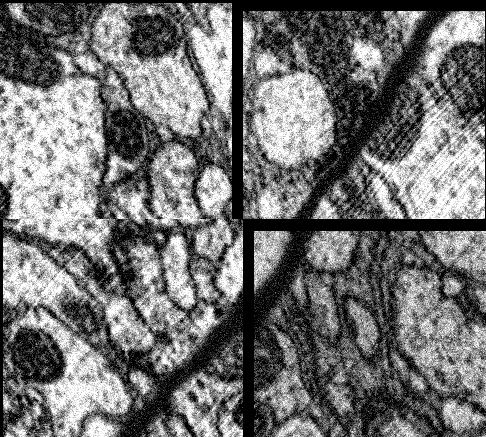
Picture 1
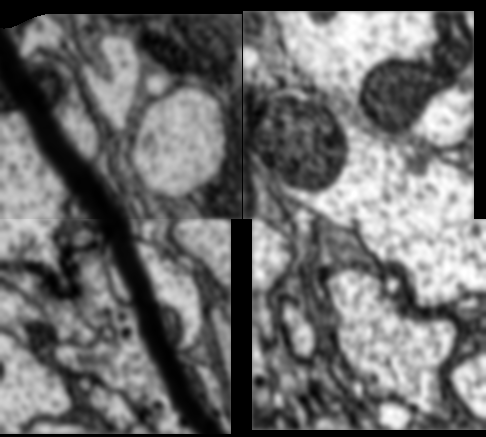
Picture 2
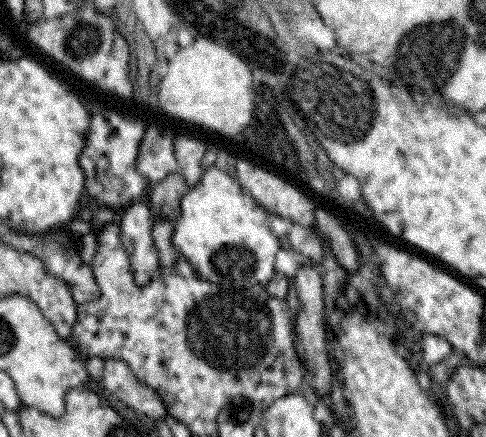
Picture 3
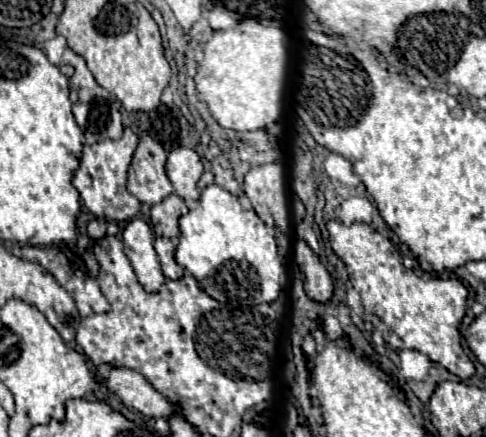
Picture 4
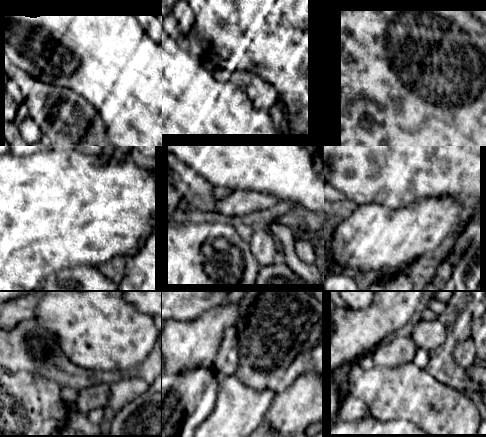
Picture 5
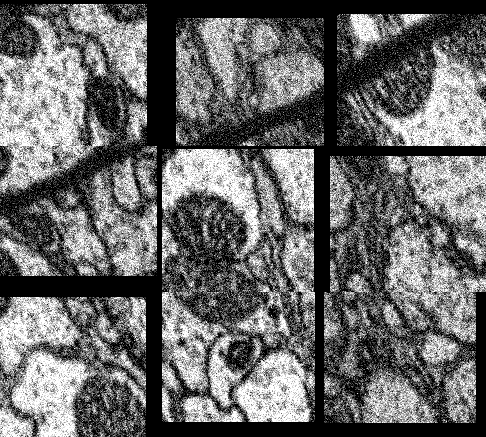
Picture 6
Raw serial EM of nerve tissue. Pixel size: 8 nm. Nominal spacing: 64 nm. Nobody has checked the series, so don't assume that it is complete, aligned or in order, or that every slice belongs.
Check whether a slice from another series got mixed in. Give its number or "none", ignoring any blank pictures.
5

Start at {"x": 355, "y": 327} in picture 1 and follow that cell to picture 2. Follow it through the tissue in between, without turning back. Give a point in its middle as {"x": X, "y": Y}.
{"x": 304, "y": 339}

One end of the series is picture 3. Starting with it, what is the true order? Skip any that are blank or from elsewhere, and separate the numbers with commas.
3, 4, 2, 1, 6

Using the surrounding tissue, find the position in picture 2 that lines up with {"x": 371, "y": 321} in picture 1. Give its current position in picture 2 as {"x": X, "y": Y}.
{"x": 312, "y": 337}

